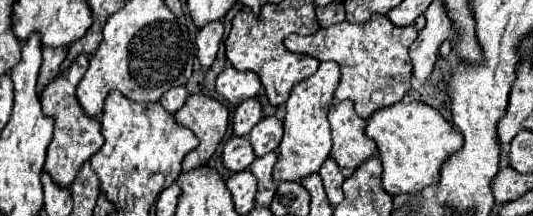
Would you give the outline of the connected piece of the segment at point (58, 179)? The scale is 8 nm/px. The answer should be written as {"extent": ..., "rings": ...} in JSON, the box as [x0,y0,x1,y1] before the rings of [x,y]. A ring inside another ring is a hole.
{"extent":[40,55,102,187],"rings":[[[80,55],[76,57],[76,61],[62,71],[40,95],[42,101],[42,111],[46,113],[46,117],[54,119],[54,137],[52,143],[48,147],[48,155],[46,155],[46,165],[44,171],[54,179],[54,183],[58,187],[70,187],[76,173],[80,171],[80,167],[84,165],[84,161],[88,161],[94,153],[100,151],[102,147],[102,133],[100,133],[100,123],[92,117],[88,117],[78,99],[76,99],[76,85],[78,81],[84,77],[84,71],[88,69],[88,57]]]}

